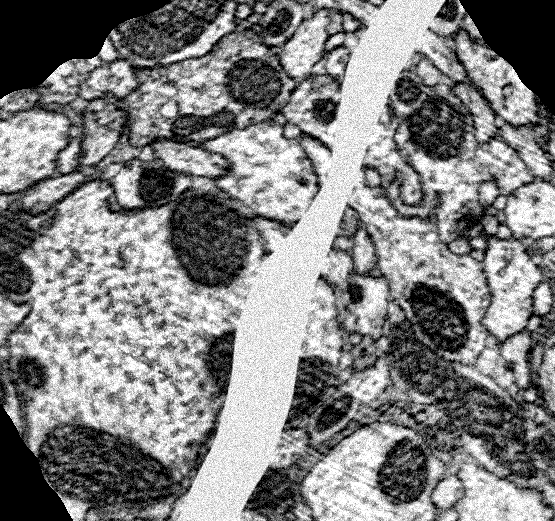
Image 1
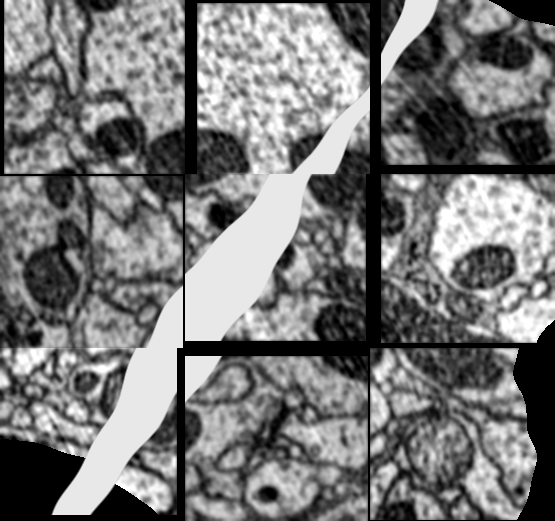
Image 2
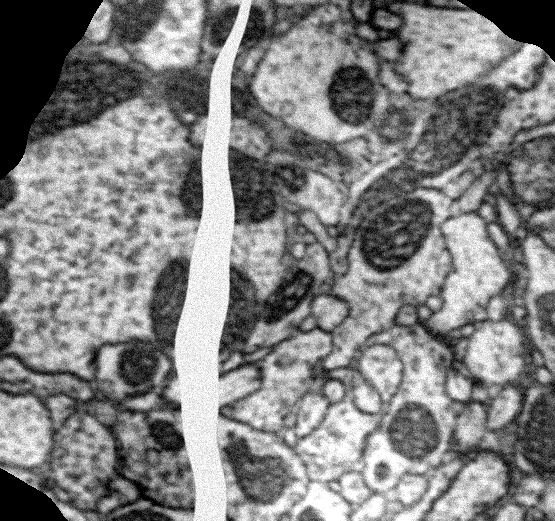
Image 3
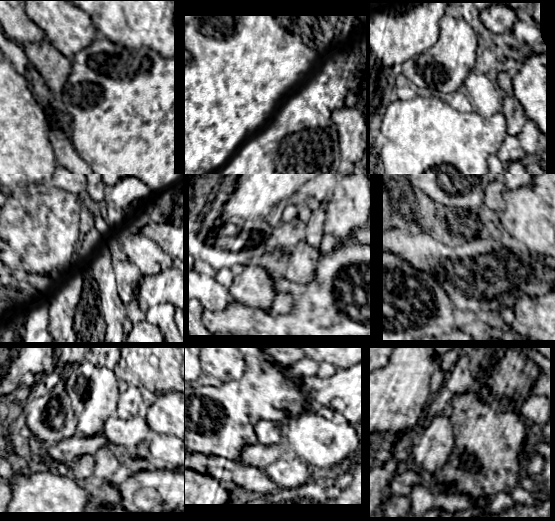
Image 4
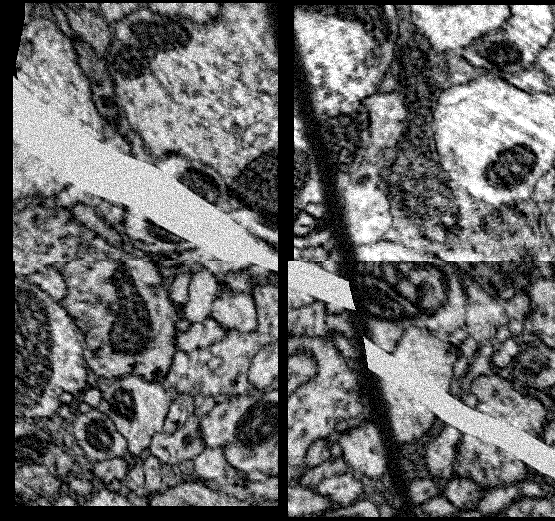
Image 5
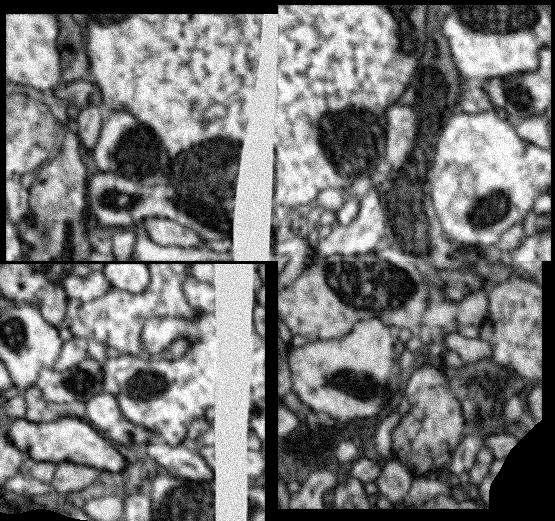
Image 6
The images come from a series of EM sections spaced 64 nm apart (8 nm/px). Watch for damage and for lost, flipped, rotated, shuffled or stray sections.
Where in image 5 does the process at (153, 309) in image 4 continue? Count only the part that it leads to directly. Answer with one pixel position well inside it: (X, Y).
(236, 311)

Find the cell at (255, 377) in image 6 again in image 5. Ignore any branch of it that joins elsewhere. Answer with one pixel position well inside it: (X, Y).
(272, 434)

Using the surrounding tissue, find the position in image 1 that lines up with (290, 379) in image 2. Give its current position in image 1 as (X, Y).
(437, 250)

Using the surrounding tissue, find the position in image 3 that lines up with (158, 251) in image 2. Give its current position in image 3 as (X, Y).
(291, 363)

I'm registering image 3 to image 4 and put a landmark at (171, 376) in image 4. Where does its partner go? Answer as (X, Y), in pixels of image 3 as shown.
(356, 428)

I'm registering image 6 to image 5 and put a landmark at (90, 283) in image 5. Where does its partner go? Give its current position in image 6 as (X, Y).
(42, 206)

